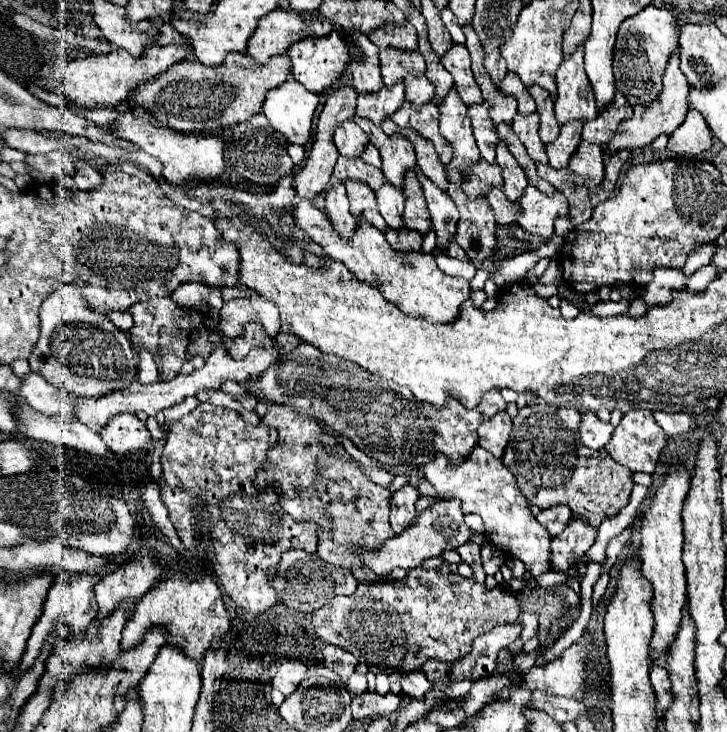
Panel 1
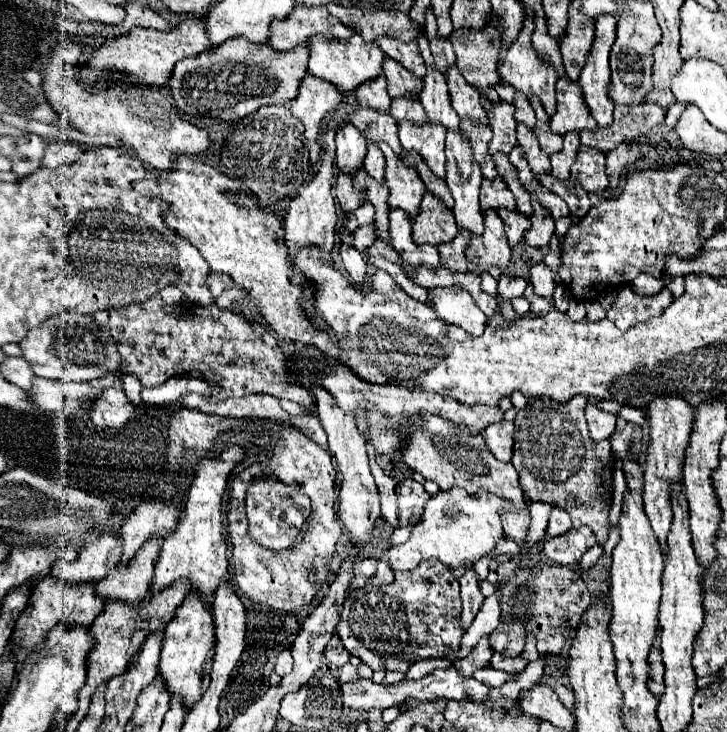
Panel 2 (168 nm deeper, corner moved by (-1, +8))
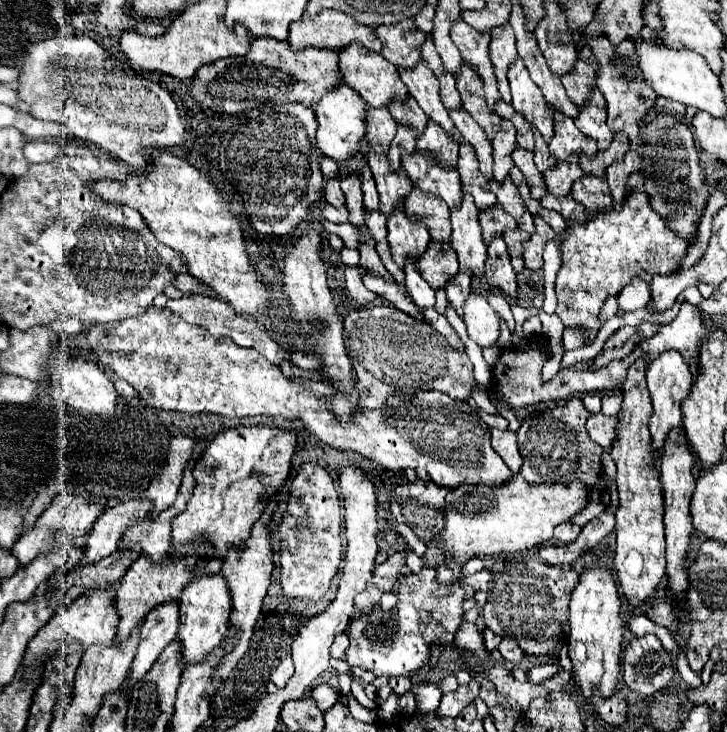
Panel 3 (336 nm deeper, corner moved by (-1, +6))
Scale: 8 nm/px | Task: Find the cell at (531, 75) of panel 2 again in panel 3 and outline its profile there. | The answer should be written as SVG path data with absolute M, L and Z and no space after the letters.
M516 59L516 63L510 67L508 81L512 89L512 107L528 123L532 123L548 143L554 135L554 109L548 107L548 103L544 103L544 97L536 89L536 83L532 83L522 59Z

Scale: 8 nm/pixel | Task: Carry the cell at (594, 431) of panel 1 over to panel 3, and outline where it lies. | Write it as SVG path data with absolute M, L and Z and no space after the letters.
M596 413L596 415L590 415L586 429L588 429L588 435L592 437L592 441L596 441L598 445L602 445L606 449L612 445L614 437L616 437L616 425L618 425L616 417L604 417L602 413Z

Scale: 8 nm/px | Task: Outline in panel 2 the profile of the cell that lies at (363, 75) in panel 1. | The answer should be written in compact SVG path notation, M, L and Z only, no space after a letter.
M380 75L376 77L374 81L370 83L364 83L364 85L358 85L358 89L354 91L356 99L360 105L364 107L372 107L372 109L388 109L392 99L388 97L388 91L386 91L386 77Z

